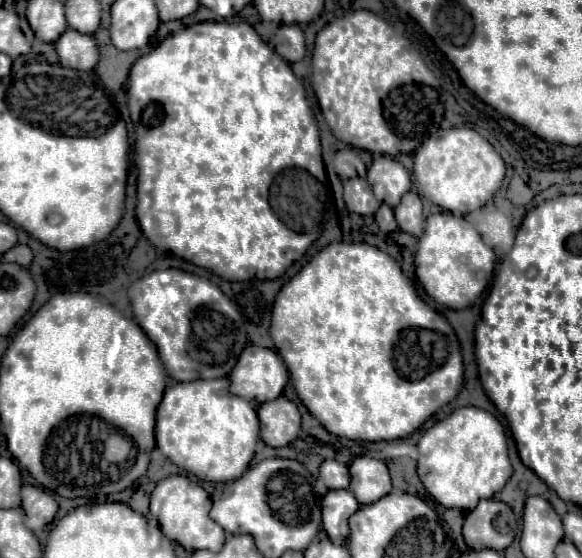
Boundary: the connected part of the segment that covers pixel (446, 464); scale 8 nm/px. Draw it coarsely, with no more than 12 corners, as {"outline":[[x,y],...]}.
{"outline":[[459,407],[417,443],[417,475],[471,511],[511,477],[503,425]]}

